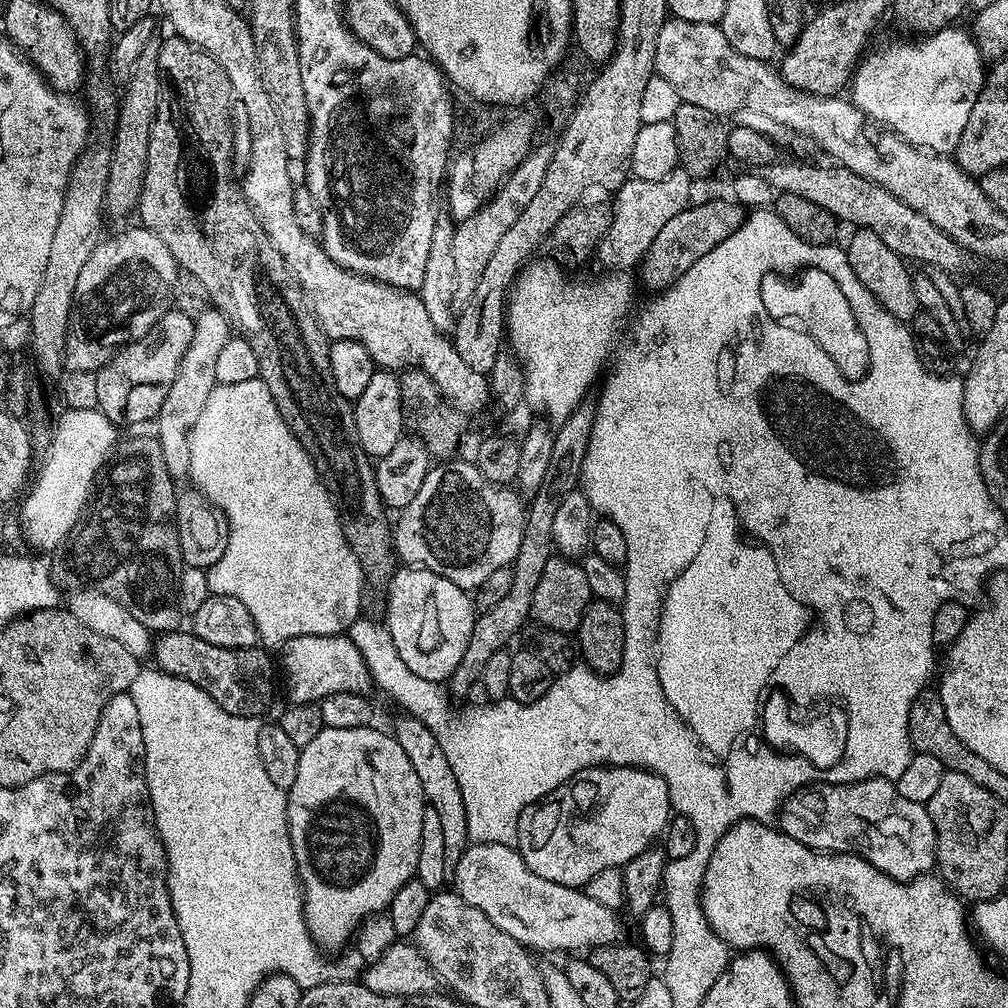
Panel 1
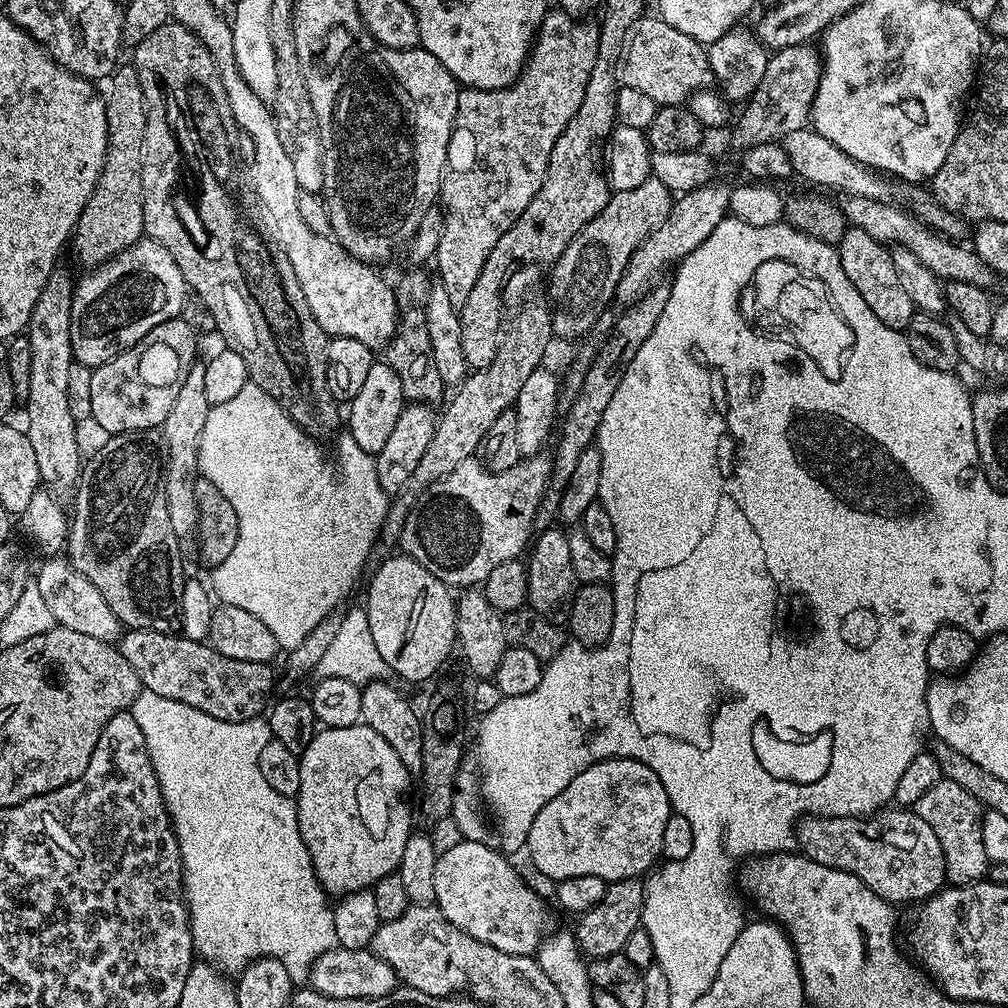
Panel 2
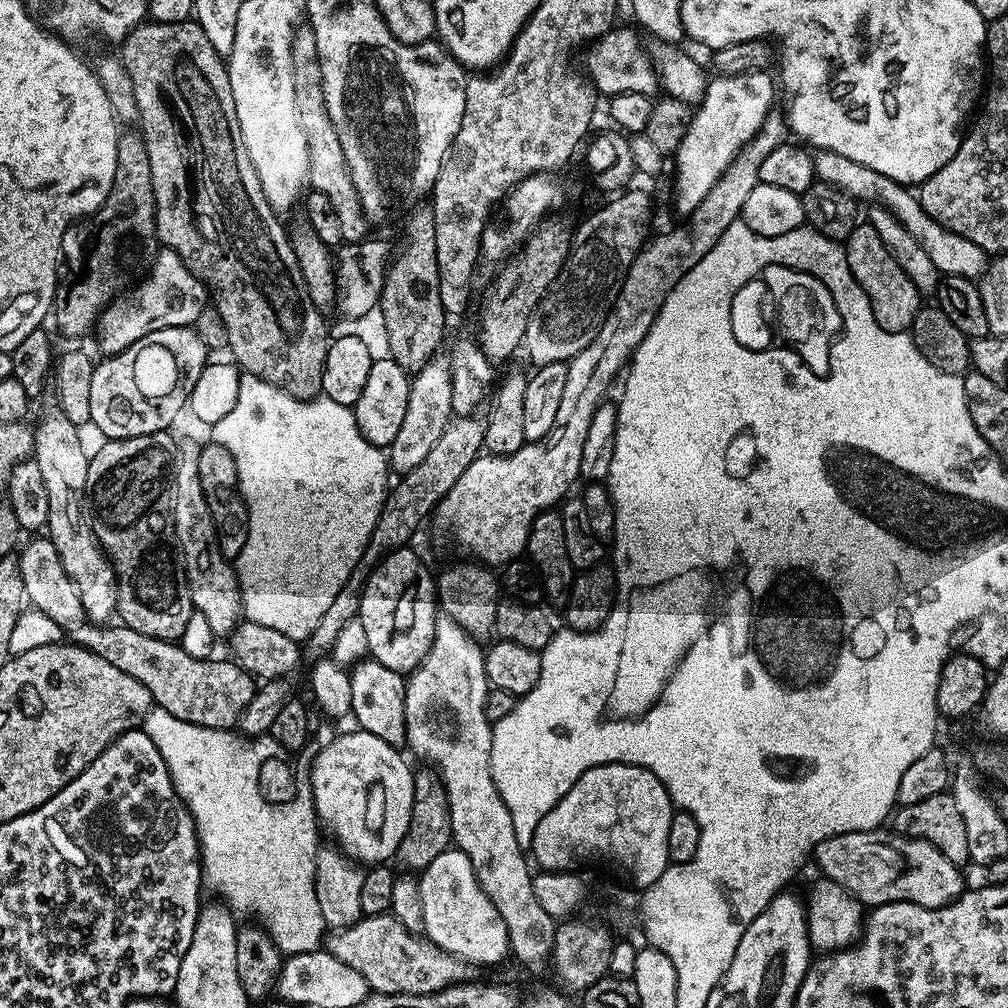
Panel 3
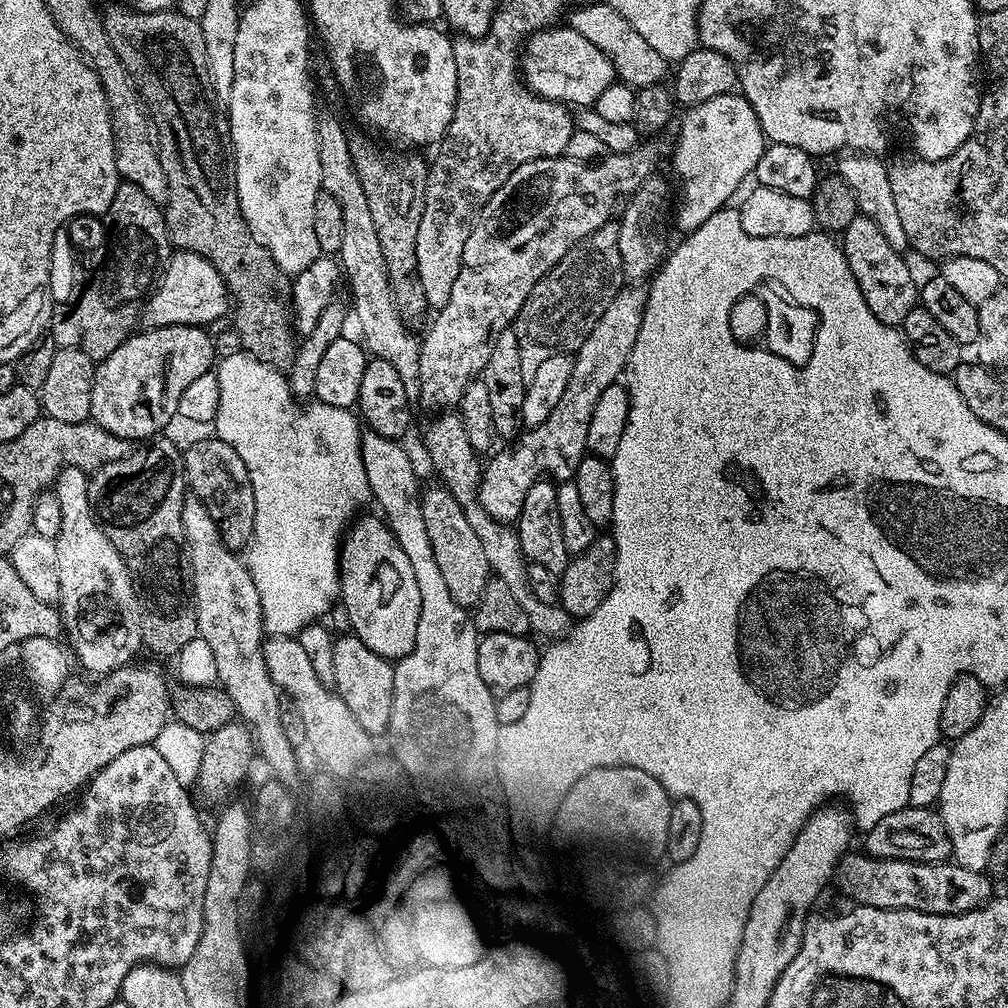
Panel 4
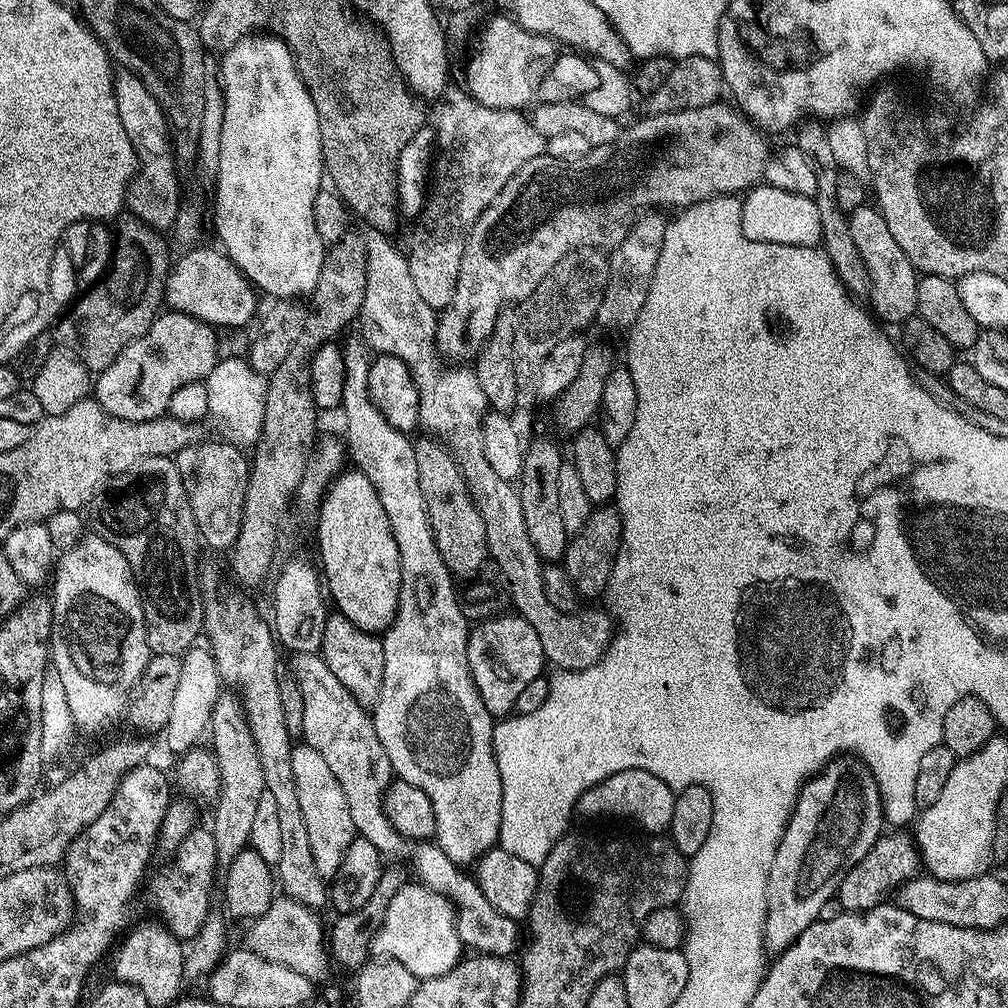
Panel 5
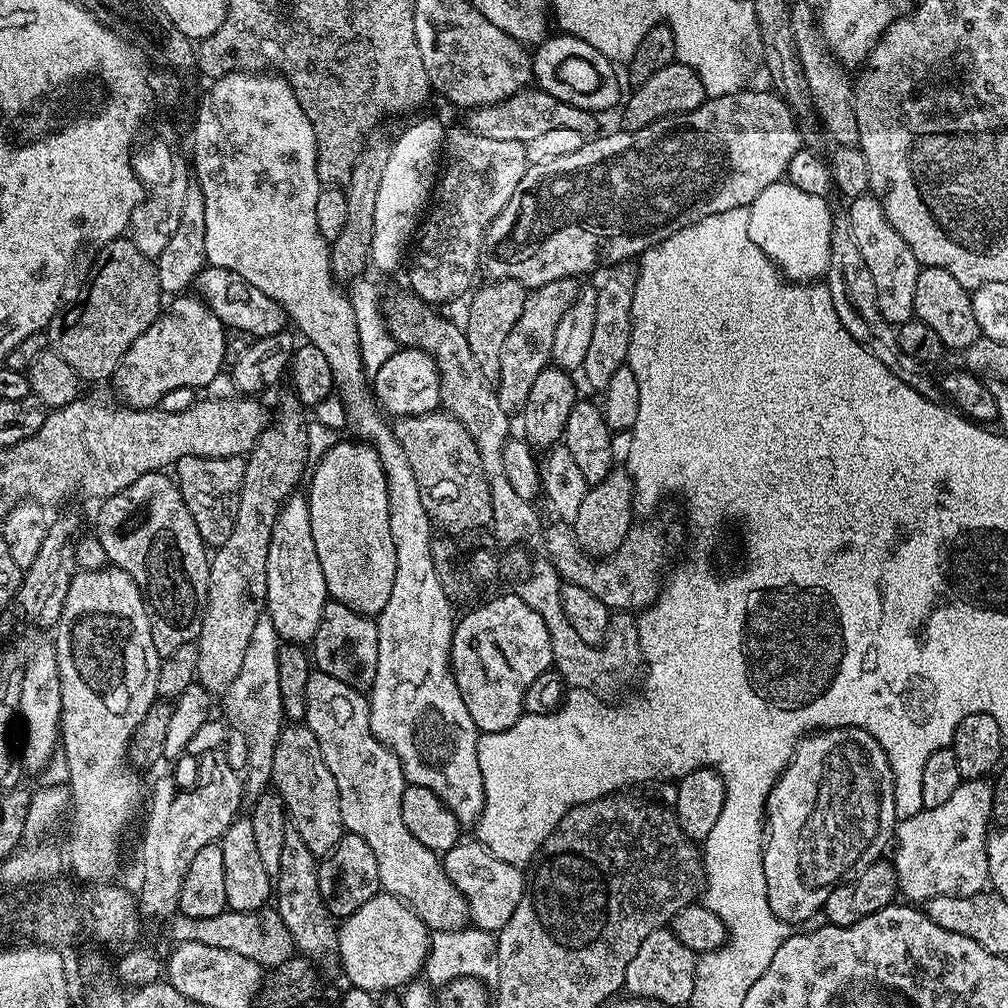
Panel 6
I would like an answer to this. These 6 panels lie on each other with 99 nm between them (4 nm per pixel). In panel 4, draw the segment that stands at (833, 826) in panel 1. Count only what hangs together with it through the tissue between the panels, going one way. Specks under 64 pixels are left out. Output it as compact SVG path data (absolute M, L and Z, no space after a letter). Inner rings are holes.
M845 855L838 865L838 881L857 905L875 908L905 908L926 914L957 916L993 899L993 881L984 872L966 870L955 862L923 864L917 860L879 860L876 856Z

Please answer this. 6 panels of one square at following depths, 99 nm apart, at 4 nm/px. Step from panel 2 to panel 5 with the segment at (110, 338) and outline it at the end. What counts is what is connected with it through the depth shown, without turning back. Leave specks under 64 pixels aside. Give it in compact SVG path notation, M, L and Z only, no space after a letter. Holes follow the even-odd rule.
M197 246L185 251L180 261L171 265L164 284L164 304L173 312L198 318L216 328L242 328L251 325L256 312L258 292L240 273L240 268L219 247Z

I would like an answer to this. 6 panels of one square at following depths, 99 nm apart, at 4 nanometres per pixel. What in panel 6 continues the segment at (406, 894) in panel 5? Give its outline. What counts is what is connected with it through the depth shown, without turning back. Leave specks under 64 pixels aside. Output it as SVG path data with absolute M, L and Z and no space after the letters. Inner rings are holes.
M378 891L358 910L343 917L336 933L336 948L340 952L344 976L349 980L347 983L373 994L399 989L421 975L427 958L429 937L428 925L418 918L418 914L414 914L412 908L389 892Z

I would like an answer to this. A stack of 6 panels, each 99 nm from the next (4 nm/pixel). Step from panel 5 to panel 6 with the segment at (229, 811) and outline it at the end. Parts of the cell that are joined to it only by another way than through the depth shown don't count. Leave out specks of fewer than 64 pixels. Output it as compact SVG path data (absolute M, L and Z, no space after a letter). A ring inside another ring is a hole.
M267 614L260 616L250 634L238 676L220 698L225 716L244 738L248 768L244 770L242 783L245 795L252 800L263 795L271 783L274 748L286 720L278 679L278 650L281 643L273 620Z

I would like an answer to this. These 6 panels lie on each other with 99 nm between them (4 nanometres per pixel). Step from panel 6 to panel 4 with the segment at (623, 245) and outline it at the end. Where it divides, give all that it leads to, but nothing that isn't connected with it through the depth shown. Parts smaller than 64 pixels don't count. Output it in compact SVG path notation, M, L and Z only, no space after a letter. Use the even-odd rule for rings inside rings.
M641 142L637 144L633 152L613 152L604 154L595 162L587 160L571 160L569 156L551 156L550 158L538 158L526 162L522 166L518 166L518 170L514 170L514 174L510 174L510 178L506 178L506 182L502 182L500 189L490 198L490 202L486 202L484 211L481 212L476 225L472 227L470 238L466 238L466 247L462 250L462 266L458 270L458 278L454 278L454 291L450 294L450 302L446 302L446 306L442 306L435 313L436 316L432 320L432 325L428 328L428 333L422 336L420 340L420 358L418 376L420 378L420 395L419 403L422 402L428 408L436 408L435 410L452 410L457 407L462 398L462 394L466 390L466 386L471 384L483 373L486 362L490 362L490 354L494 351L494 342L498 342L498 338L503 332L509 331L510 325L515 321L516 316L522 310L522 306L526 302L526 298L530 294L530 290L534 290L534 286L542 279L545 274L553 268L566 253L579 244L580 241L586 239L590 234L594 234L594 230L598 230L602 226L613 223L621 215L628 200L635 191L642 186L648 176L653 175L657 171L656 163L660 160L660 148L656 144L647 144Z

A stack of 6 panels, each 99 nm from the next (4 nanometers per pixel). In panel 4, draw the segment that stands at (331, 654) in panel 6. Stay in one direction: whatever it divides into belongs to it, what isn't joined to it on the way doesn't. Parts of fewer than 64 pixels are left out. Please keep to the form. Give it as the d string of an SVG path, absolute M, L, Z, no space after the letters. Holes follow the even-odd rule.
M340 634L335 637L334 646L334 690L350 706L350 711L354 713L354 718L362 725L362 730L366 730L368 735L376 738L387 733L390 722L390 702L394 702L394 667L389 661L383 660L366 642L362 642L355 634Z

